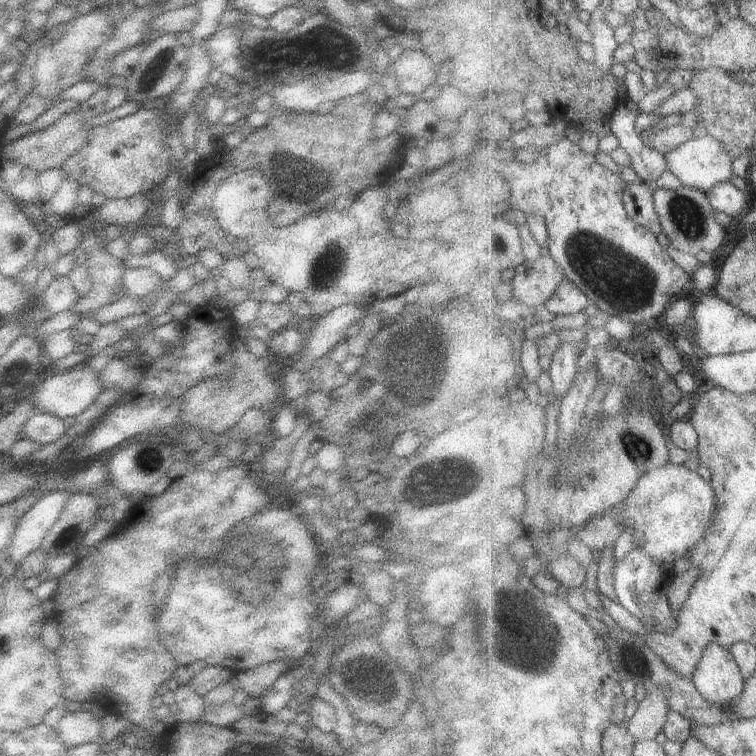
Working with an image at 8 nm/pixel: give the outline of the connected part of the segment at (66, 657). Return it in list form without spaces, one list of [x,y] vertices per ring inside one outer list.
[[[236,465],[221,470],[200,469],[193,466],[180,477],[172,479],[163,492],[154,497],[145,496],[133,502],[130,514],[116,522],[111,534],[90,555],[58,579],[51,598],[54,602],[52,616],[59,621],[63,644],[54,653],[57,656],[64,698],[71,702],[94,702],[103,712],[117,713],[135,726],[149,728],[161,721],[151,700],[157,688],[169,680],[177,668],[176,662],[158,639],[157,610],[153,604],[153,586],[159,572],[167,566],[178,566],[190,555],[196,564],[205,564],[221,550],[223,538],[238,523],[259,513],[267,512],[273,505],[273,492],[269,492],[253,476],[253,470]]]

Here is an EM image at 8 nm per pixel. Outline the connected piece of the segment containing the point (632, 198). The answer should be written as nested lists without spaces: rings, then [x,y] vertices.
[[[645,181],[632,182],[625,187],[622,196],[627,214],[638,224],[661,234],[662,224],[655,208],[654,191]]]

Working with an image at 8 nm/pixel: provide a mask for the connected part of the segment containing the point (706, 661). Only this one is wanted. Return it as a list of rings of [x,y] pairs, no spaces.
[[[711,643],[706,648],[692,676],[697,690],[714,705],[730,705],[730,702],[735,700],[746,686],[746,679],[742,675],[742,669],[735,660],[731,649],[717,643]]]

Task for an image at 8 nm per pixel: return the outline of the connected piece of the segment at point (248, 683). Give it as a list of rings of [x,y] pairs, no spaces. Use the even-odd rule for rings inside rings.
[[[277,661],[265,663],[255,668],[235,673],[234,684],[239,687],[247,696],[259,696],[265,694],[281,673],[287,670],[294,670],[285,662]]]

